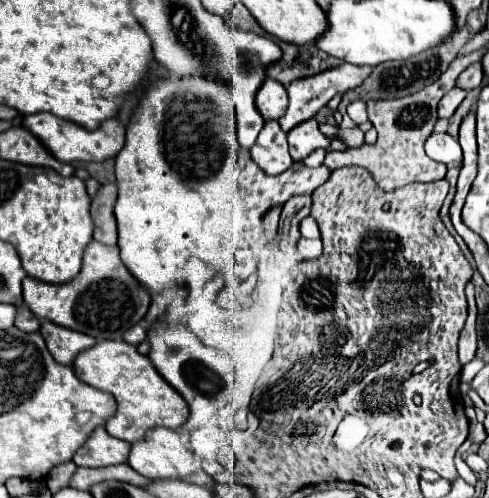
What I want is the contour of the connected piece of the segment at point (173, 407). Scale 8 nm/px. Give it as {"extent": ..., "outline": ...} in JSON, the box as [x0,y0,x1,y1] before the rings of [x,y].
{"extent":[73,340,187,442],"outline":[[[123,340],[97,342],[89,350],[77,354],[73,360],[73,370],[81,382],[115,396],[117,410],[105,422],[105,430],[115,438],[137,442],[155,426],[177,430],[187,420],[187,402],[157,374],[157,370],[153,370],[149,358],[139,354],[133,344]]]}

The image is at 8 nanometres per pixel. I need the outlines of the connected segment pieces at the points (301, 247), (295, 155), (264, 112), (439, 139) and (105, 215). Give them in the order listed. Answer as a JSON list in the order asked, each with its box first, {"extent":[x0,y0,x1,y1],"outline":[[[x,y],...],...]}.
[{"extent":[297,238,321,260],"outline":[[[301,238],[301,240],[297,242],[297,250],[299,250],[299,254],[301,254],[305,260],[319,258],[319,256],[321,256],[321,240]]]},{"extent":[287,118,329,160],"outline":[[[315,118],[305,120],[301,126],[295,126],[287,132],[289,154],[293,160],[307,158],[317,148],[327,148],[329,140],[319,132],[319,122]]]},{"extent":[257,80,287,120],"outline":[[[265,80],[261,84],[261,90],[257,92],[257,110],[263,116],[263,120],[277,120],[287,110],[287,92],[285,86],[275,80]]]},{"extent":[425,134,463,164],"outline":[[[431,134],[425,142],[425,150],[427,156],[435,162],[441,164],[461,164],[463,154],[461,154],[461,146],[455,138],[451,138],[449,134]]]},{"extent":[91,184,117,244],"outline":[[[103,184],[97,196],[91,200],[93,218],[93,238],[101,244],[117,244],[117,222],[113,216],[113,206],[117,200],[117,186]]]}]

